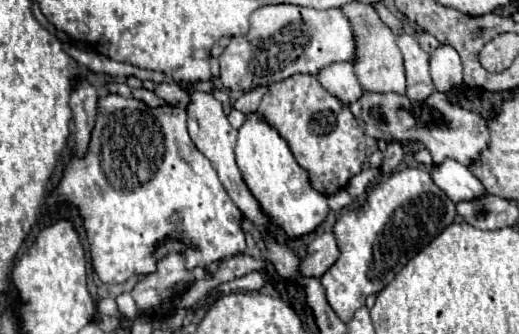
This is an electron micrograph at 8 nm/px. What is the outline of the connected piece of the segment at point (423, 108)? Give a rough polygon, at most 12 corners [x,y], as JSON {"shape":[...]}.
{"shape":[[365,92],[349,108],[367,136],[423,142],[433,164],[469,166],[487,120],[451,104]]}

